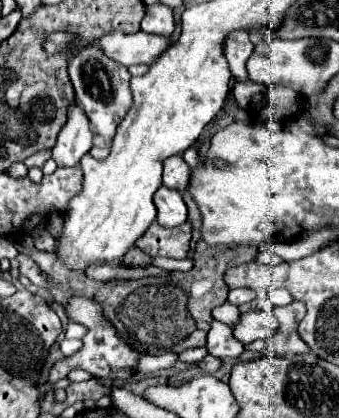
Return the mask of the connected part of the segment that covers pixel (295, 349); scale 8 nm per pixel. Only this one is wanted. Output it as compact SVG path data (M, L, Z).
M295 305L275 307L273 309L275 319L279 321L279 329L273 333L273 337L267 341L267 349L271 349L275 355L291 355L291 353L307 353L307 343L299 337L297 331L297 311Z

